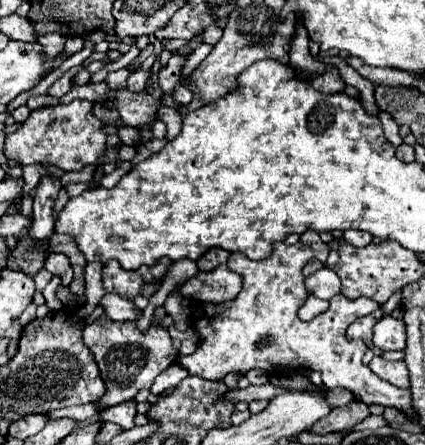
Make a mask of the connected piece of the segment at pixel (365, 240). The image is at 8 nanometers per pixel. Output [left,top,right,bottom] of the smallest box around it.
[345,230,371,246]

